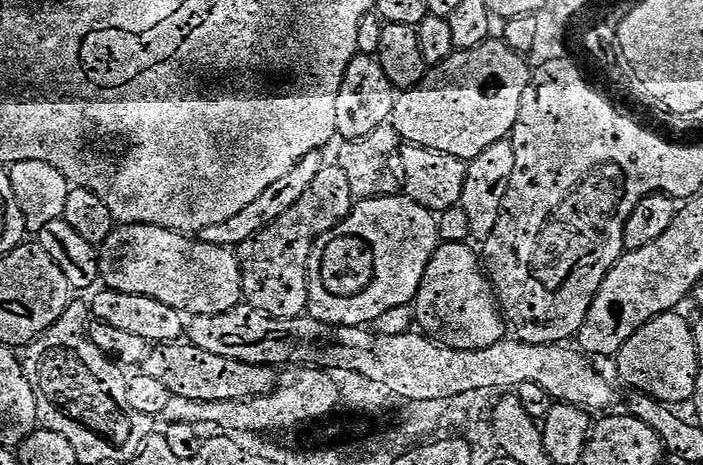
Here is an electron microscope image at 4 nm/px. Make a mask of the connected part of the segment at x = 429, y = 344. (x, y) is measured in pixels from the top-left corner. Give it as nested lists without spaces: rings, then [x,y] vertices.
[[[416,332],[380,340],[372,348],[373,366],[380,368],[390,387],[404,388],[409,401],[451,398],[482,387],[519,390],[526,382],[542,386],[553,401],[575,404],[592,414],[607,413],[616,400],[616,392],[608,385],[607,378],[599,376],[575,347],[564,348],[563,343],[526,344],[519,338],[505,338],[486,349],[464,351],[444,342],[435,344],[432,338]]]

